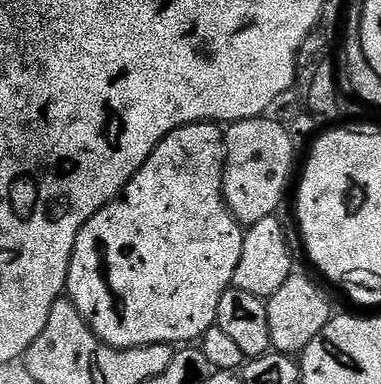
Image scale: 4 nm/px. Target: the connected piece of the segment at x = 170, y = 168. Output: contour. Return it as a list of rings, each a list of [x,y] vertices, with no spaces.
[[[209,121],[185,125],[172,131],[172,135],[168,135],[154,148],[150,158],[143,163],[140,171],[136,171],[136,175],[125,185],[117,199],[111,201],[96,215],[92,215],[88,223],[84,223],[80,235],[76,235],[76,243],[66,276],[65,292],[68,294],[69,301],[76,307],[76,311],[88,323],[88,327],[104,344],[111,345],[113,349],[135,349],[145,345],[177,346],[179,343],[197,342],[209,329],[215,328],[220,299],[234,284],[234,272],[236,263],[240,263],[244,236],[243,226],[239,225],[232,215],[232,211],[226,205],[226,196],[222,194],[222,176],[225,170],[225,132],[217,124]]]

